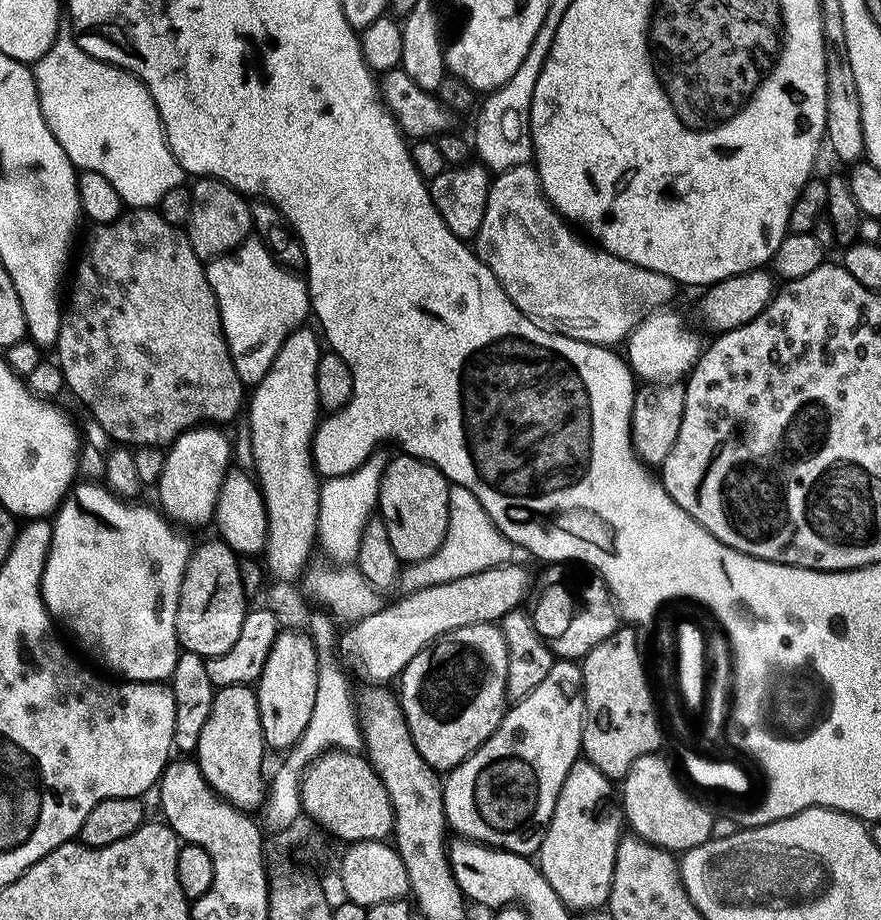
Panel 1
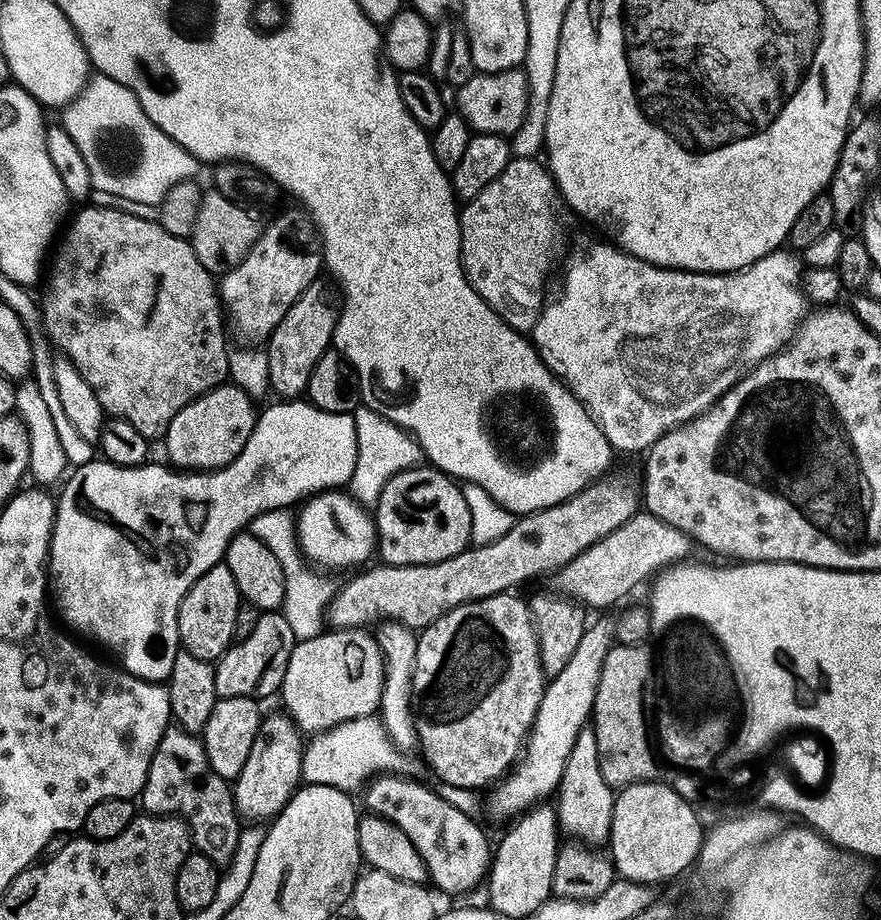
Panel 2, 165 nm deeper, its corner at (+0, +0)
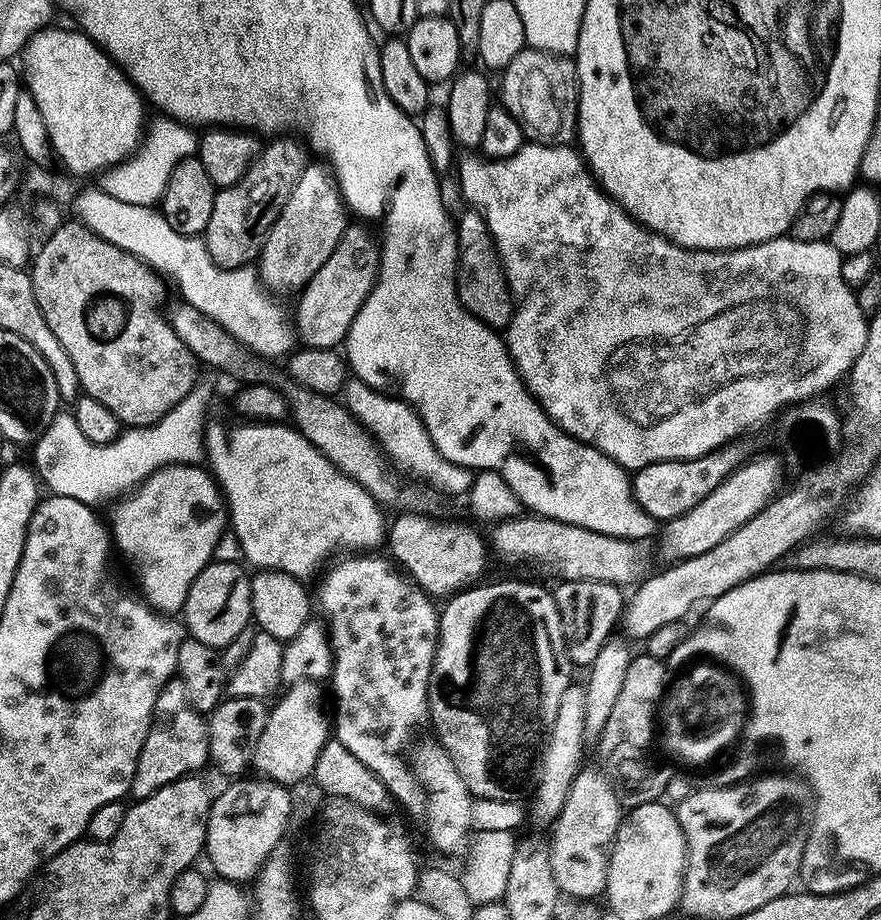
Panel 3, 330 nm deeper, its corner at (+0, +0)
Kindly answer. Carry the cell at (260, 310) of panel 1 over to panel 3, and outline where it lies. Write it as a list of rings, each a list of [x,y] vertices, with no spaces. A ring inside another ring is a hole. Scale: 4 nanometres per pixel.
[[[309,163],[305,167],[294,190],[290,190],[290,198],[286,198],[286,206],[282,206],[282,214],[264,239],[264,248],[258,257],[258,275],[269,293],[299,293],[310,278],[322,270],[326,258],[334,254],[334,246],[338,246],[350,223],[350,213],[340,196],[335,176],[320,164]]]

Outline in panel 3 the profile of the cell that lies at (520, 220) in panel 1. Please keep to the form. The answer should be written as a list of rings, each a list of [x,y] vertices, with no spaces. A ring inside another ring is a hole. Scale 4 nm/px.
[[[467,210],[458,216],[456,242],[458,245],[458,271],[456,273],[456,295],[467,312],[483,320],[489,328],[507,329],[512,321],[514,297],[508,290],[506,273],[498,259],[488,224],[476,210]]]

